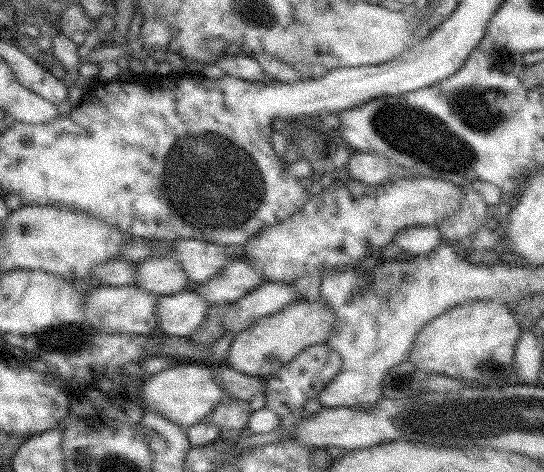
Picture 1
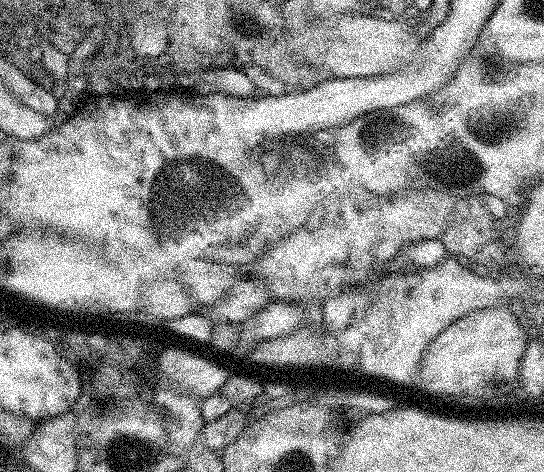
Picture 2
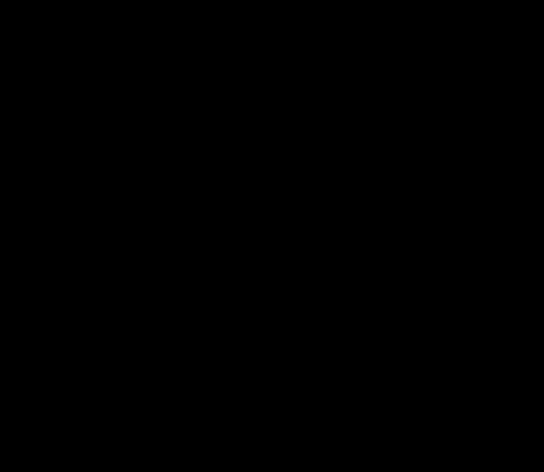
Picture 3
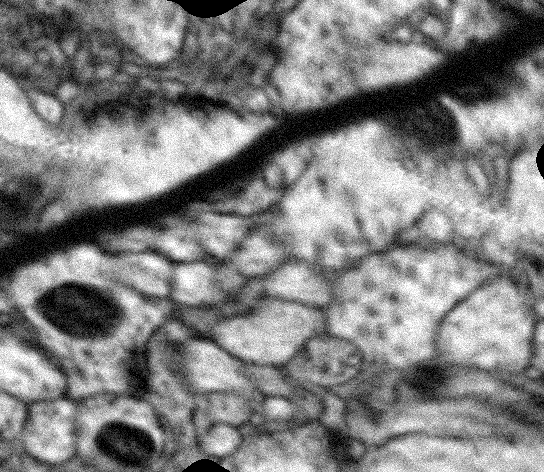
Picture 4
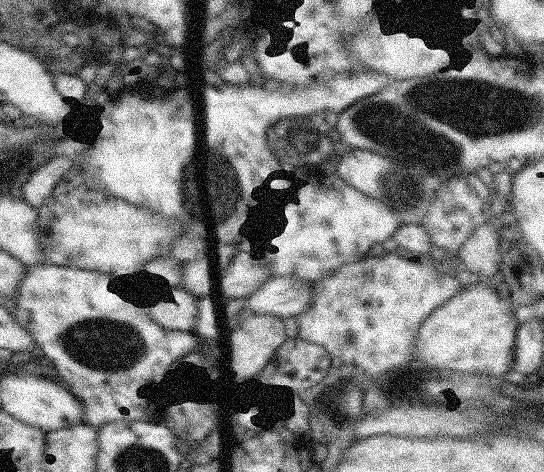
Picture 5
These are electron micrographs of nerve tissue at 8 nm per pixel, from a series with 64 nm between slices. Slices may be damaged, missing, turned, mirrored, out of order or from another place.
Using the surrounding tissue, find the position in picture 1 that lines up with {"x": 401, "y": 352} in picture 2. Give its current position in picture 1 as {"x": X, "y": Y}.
{"x": 399, "y": 330}

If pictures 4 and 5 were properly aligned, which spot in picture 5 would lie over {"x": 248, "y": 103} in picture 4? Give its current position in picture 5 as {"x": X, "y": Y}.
{"x": 223, "y": 75}

